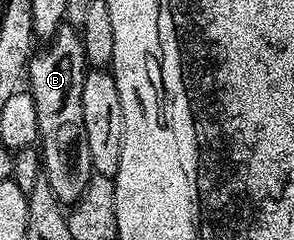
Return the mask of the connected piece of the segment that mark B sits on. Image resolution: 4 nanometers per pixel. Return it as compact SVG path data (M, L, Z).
M66 23L60 25L44 45L47 46L32 56L26 80L29 85L31 81L29 92L37 103L42 172L49 187L53 187L53 195L57 195L64 206L70 207L81 199L93 176L89 139L85 139L85 115L81 115L81 87L89 66L82 36Z

